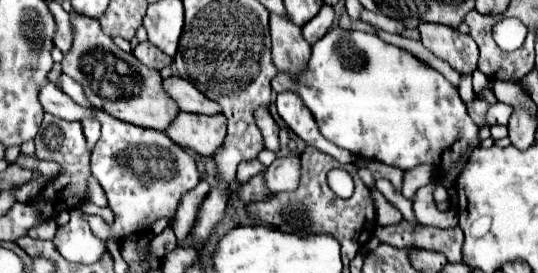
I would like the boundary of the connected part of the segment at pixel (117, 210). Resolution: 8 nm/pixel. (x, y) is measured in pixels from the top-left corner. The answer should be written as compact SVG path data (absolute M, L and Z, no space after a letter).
M52 82L40 90L40 104L56 118L84 120L86 116L96 116L100 120L102 136L92 150L90 168L108 198L108 208L114 212L116 220L112 224L112 236L118 240L130 236L132 232L148 230L148 226L162 216L174 218L180 198L200 182L194 158L174 144L164 132L132 126L108 116L102 110L96 112L84 108Z

